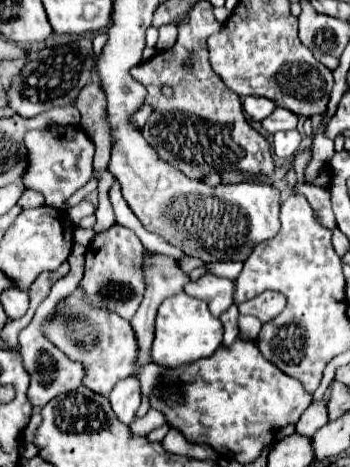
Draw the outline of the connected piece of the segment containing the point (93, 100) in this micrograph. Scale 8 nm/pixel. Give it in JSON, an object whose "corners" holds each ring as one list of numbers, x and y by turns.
{"corners":[[88,82,78,94,78,110,82,114,82,128,94,140,95,155,93,167,95,170,108,169,111,154,112,134,106,112,106,94,100,84]]}

